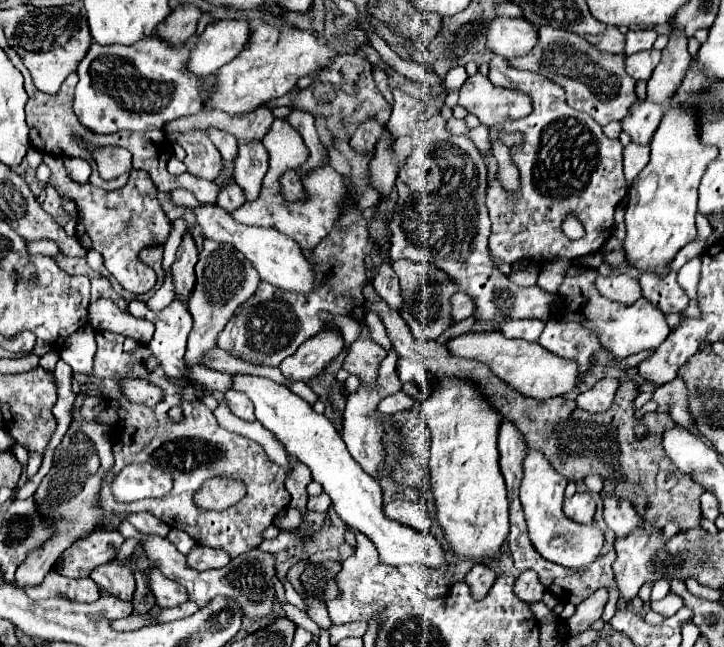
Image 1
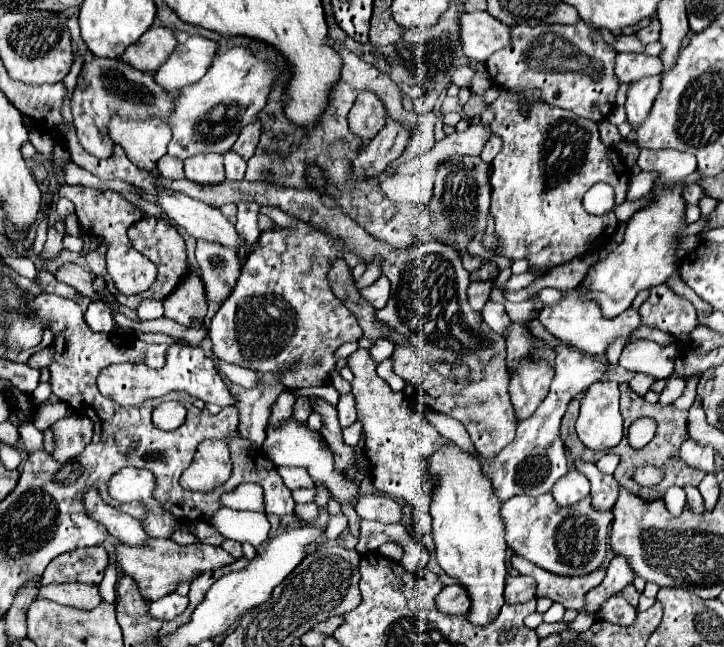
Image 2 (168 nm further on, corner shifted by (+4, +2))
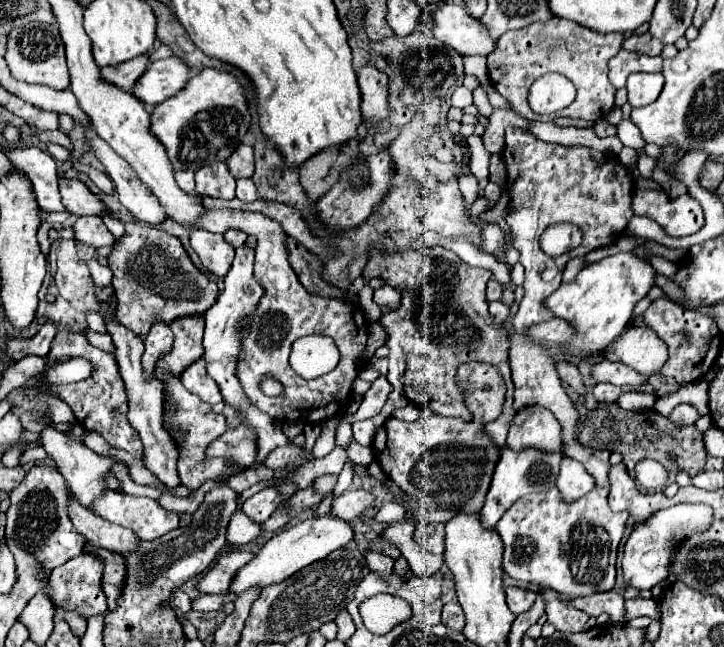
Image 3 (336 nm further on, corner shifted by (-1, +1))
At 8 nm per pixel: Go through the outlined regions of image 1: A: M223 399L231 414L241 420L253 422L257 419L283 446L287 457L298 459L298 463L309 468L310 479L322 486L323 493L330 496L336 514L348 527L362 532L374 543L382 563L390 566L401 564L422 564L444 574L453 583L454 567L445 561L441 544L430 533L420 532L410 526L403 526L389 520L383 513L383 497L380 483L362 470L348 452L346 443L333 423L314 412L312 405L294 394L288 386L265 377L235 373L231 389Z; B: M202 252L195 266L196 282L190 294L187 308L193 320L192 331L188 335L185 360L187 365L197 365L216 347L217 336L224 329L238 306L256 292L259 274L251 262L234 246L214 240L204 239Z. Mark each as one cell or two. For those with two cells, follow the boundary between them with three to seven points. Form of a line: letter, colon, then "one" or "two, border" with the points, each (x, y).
A: two, border (231, 389), (241, 391), (250, 400), (254, 407), (255, 418)
B: one

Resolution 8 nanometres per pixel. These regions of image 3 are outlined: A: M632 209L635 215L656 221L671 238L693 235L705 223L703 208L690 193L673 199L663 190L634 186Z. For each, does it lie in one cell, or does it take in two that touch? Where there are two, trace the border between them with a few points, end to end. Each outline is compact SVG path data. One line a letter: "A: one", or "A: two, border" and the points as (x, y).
A: one

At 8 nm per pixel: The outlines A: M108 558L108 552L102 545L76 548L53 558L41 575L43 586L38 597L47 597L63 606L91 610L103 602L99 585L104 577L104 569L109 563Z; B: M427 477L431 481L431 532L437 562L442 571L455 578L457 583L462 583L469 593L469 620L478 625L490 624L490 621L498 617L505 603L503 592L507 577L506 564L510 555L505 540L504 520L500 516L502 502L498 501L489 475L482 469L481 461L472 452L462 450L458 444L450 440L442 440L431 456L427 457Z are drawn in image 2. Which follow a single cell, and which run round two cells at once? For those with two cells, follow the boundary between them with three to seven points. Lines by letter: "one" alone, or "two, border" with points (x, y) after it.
A: two, border (98, 585), (92, 582), (67, 581), (47, 583), (43, 586)
B: one

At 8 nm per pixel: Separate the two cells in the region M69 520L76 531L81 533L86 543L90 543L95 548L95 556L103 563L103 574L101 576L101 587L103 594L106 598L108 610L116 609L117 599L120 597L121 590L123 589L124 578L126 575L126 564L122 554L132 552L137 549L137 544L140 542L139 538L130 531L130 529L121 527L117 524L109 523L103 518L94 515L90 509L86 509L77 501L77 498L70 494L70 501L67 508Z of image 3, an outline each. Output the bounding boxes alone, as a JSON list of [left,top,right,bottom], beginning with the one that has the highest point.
[[67,494,140,554],[95,548,126,610]]

